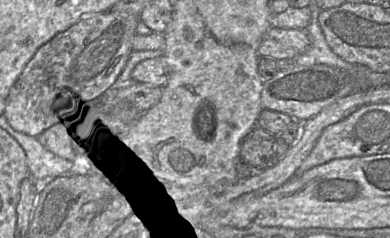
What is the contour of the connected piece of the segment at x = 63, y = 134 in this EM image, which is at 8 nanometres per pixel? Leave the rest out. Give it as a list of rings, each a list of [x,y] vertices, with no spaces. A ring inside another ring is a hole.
[[[79,113],[62,119],[37,136],[45,148],[75,163],[67,173],[82,174],[87,171],[84,154],[74,144],[74,131],[87,115],[88,113]]]

